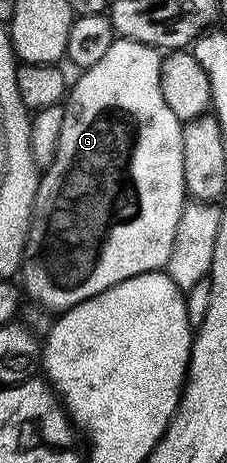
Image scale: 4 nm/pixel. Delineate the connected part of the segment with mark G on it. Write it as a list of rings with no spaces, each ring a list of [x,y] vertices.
[[[116,38],[113,45],[109,45],[109,50],[106,51],[105,57],[101,57],[101,61],[97,61],[97,65],[86,68],[82,72],[83,75],[79,80],[72,82],[69,87],[69,94],[65,99],[65,125],[61,125],[61,141],[57,145],[57,153],[51,166],[42,172],[39,181],[39,192],[35,194],[35,210],[31,221],[31,231],[27,235],[27,249],[23,252],[23,261],[21,264],[21,287],[24,292],[27,291],[40,303],[43,307],[59,307],[58,309],[66,309],[75,307],[81,301],[85,301],[89,297],[93,297],[97,293],[101,293],[105,289],[109,289],[113,285],[117,285],[121,281],[125,281],[129,277],[137,277],[146,271],[157,271],[166,268],[167,262],[171,260],[171,254],[175,248],[175,241],[179,238],[179,222],[181,221],[181,213],[185,206],[185,196],[187,195],[187,186],[185,185],[185,161],[183,160],[183,123],[173,113],[173,109],[169,109],[169,105],[165,103],[161,89],[161,71],[163,69],[163,59],[160,52],[149,45],[141,45],[137,41],[129,41],[128,39]]]

